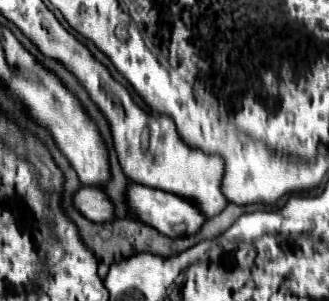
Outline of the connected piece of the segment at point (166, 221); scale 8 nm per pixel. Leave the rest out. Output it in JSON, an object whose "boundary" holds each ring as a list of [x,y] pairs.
{"boundary":[[[132,184],[128,188],[128,200],[130,200],[130,208],[132,208],[134,218],[140,218],[142,222],[154,226],[158,232],[162,232],[166,236],[192,236],[208,220],[196,202],[186,200],[182,196],[176,196],[176,194],[170,194],[170,192],[148,188],[142,184]]]}

